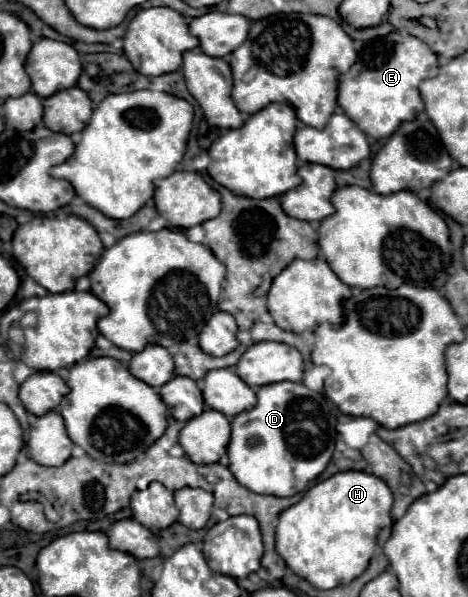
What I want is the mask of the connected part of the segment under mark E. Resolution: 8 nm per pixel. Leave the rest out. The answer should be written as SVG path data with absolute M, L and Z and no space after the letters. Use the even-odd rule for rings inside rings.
M392 32L362 44L354 66L338 78L338 106L366 136L388 138L402 122L414 120L424 110L418 84L436 74L438 58L422 40Z

